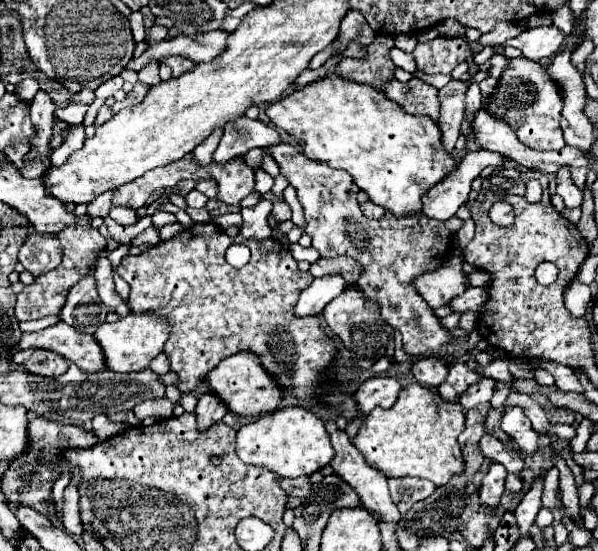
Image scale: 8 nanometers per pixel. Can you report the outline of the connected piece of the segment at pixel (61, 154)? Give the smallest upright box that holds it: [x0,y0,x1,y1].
[52,124,84,166]

